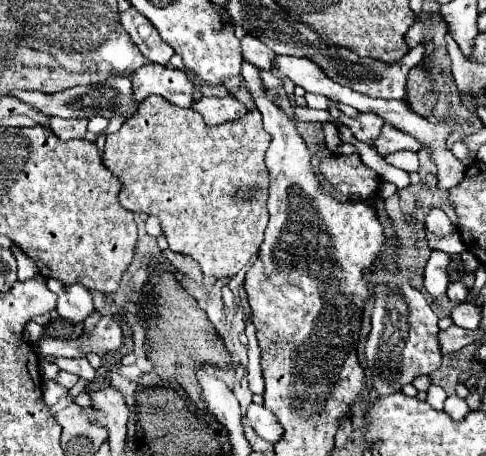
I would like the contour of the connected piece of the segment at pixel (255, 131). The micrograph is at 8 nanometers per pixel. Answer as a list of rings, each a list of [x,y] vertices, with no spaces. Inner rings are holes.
[[[150,95],[138,105],[138,111],[120,127],[118,133],[106,137],[102,163],[122,179],[120,203],[124,209],[158,217],[168,247],[198,261],[204,277],[232,279],[250,261],[250,257],[258,253],[260,243],[264,241],[270,187],[264,153],[270,141],[270,135],[262,127],[262,115],[256,109],[248,111],[238,121],[210,127],[194,109],[168,105],[164,97]]]

